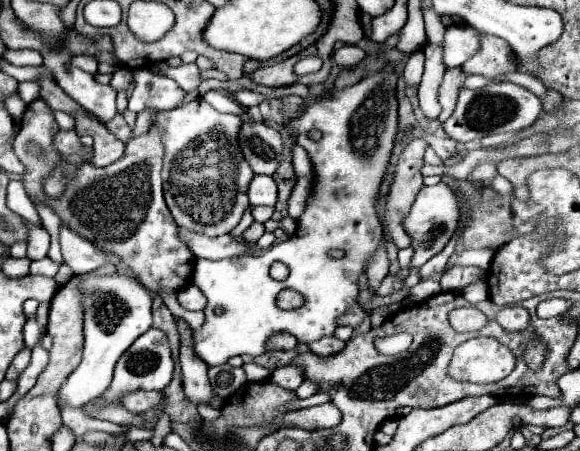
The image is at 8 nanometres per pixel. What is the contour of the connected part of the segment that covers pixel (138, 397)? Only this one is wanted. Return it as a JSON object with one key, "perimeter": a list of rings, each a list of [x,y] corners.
{"perimeter":[[[135,390],[135,392],[127,392],[121,398],[121,404],[135,412],[135,414],[143,414],[149,408],[157,406],[161,402],[161,394],[159,392],[145,392],[145,390]]]}

